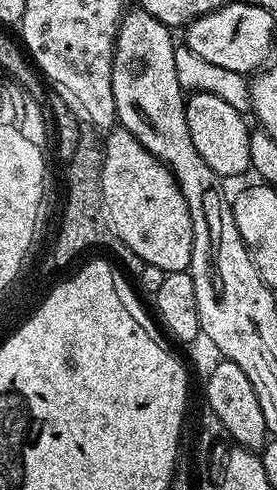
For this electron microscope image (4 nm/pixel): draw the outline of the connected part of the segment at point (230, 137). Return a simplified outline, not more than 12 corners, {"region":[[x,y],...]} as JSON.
{"region":[[186,99],[188,136],[223,180],[250,170],[243,111]]}

